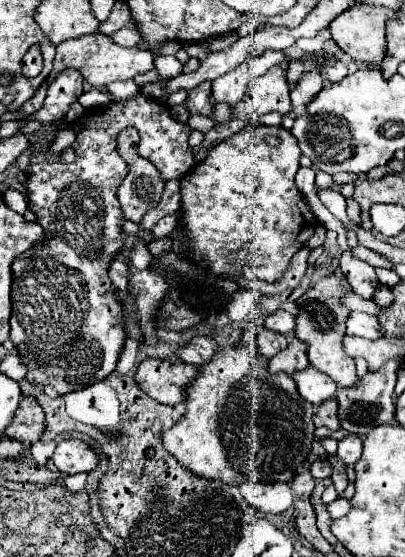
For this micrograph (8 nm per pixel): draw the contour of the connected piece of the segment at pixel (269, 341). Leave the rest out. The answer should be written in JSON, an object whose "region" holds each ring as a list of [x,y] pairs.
{"region":[[[260,330],[258,336],[256,336],[256,340],[258,340],[258,348],[260,348],[262,356],[268,358],[268,360],[272,356],[276,356],[288,344],[288,338],[286,336],[282,336],[278,332],[270,332],[270,330]]]}

